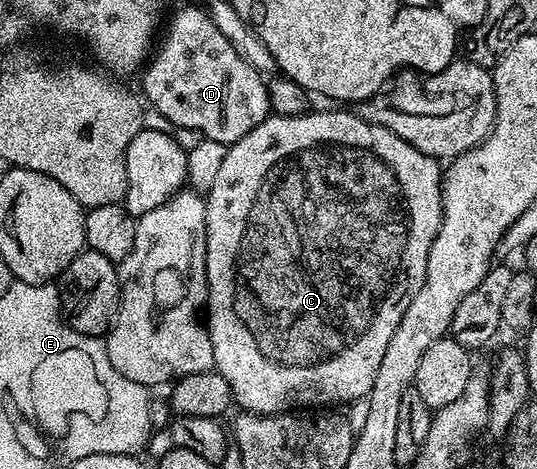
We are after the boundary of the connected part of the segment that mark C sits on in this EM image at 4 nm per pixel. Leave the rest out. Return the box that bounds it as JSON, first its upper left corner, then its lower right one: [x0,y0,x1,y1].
[204,112,442,413]

